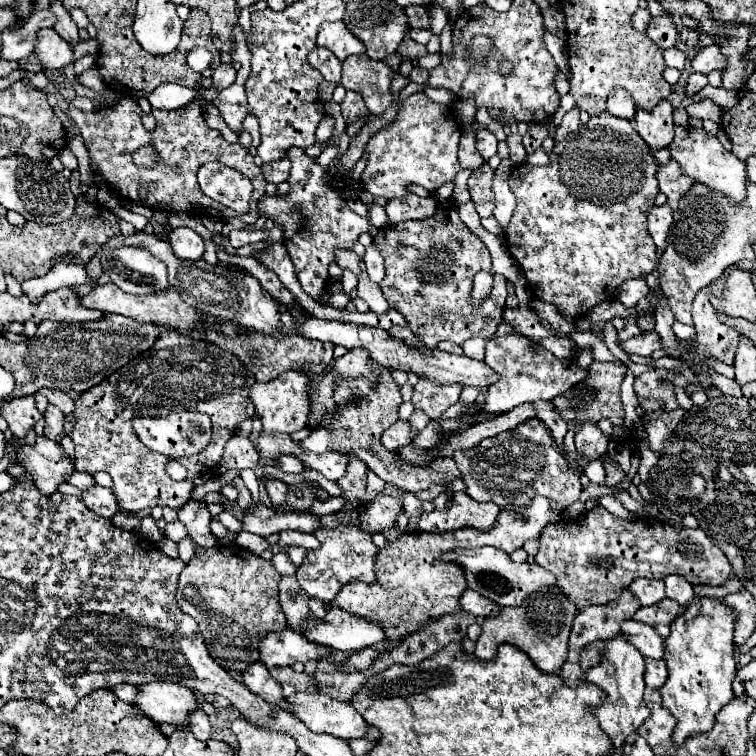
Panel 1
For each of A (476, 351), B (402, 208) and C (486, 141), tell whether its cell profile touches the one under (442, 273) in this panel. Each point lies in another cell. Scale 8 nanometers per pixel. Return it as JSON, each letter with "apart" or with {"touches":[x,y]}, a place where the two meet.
{"A":{"touches":[475,336]},"B":{"touches":[416,219]},"C":"apart"}

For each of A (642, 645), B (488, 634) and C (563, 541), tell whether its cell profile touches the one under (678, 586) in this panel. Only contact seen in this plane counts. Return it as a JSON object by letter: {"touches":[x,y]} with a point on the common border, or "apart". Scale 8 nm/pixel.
{"A":"apart","B":"apart","C":{"touches":[681,576]}}

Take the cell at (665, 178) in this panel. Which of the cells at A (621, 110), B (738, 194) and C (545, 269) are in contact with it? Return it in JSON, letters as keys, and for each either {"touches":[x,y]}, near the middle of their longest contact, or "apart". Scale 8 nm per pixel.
{"A":"apart","B":{"touches":[681,171]},"C":{"touches":[656,178]}}

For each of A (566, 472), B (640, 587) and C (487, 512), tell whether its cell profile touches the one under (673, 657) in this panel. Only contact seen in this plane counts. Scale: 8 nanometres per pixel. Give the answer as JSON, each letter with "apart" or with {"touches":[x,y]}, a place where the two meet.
{"A":"apart","B":"apart","C":"apart"}

